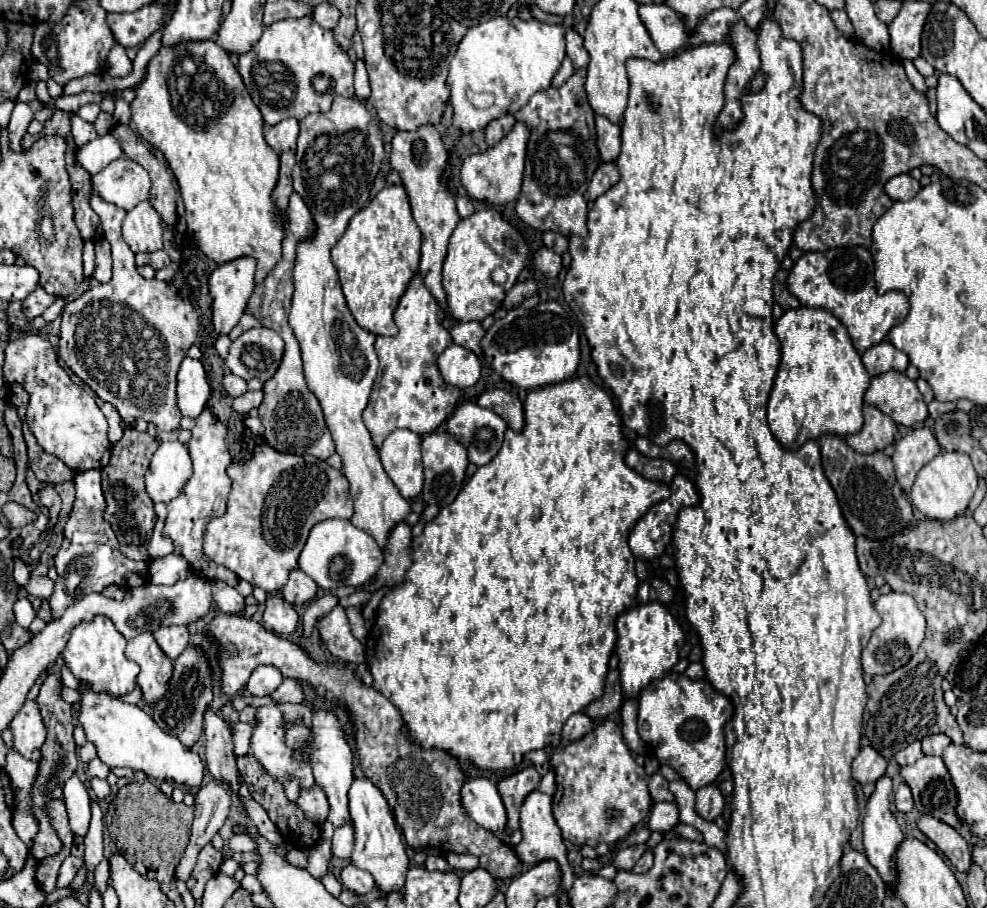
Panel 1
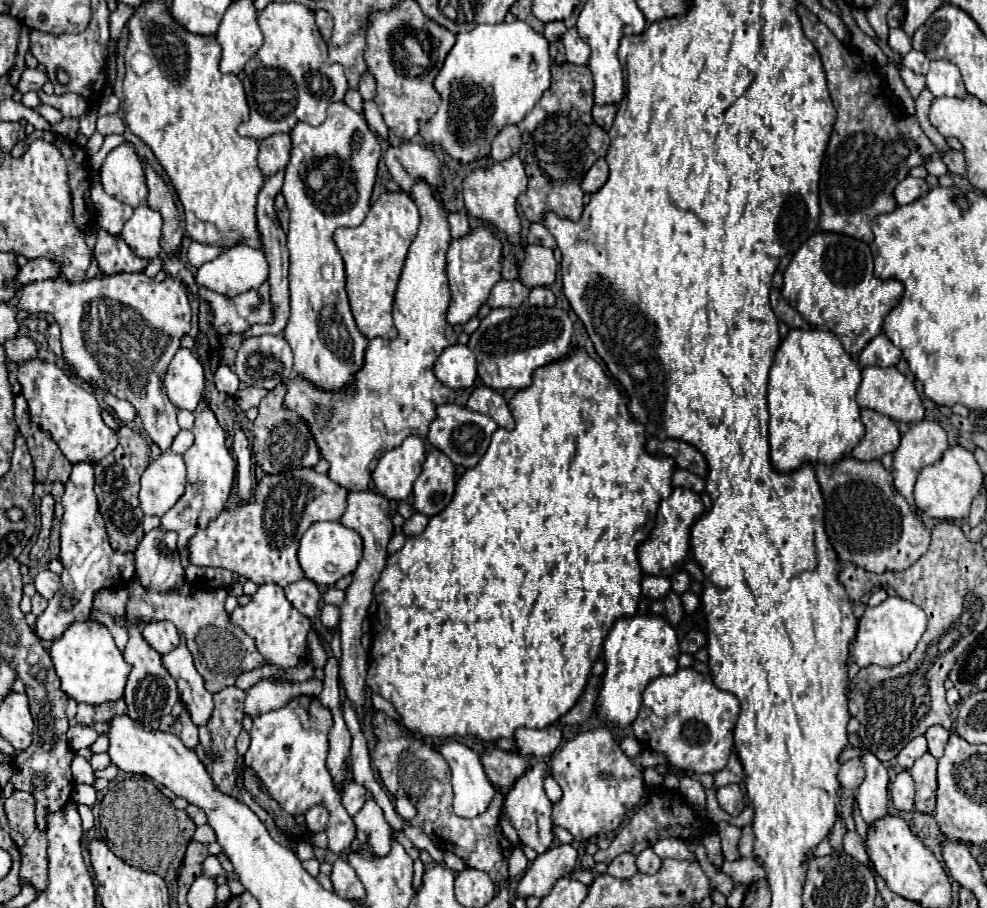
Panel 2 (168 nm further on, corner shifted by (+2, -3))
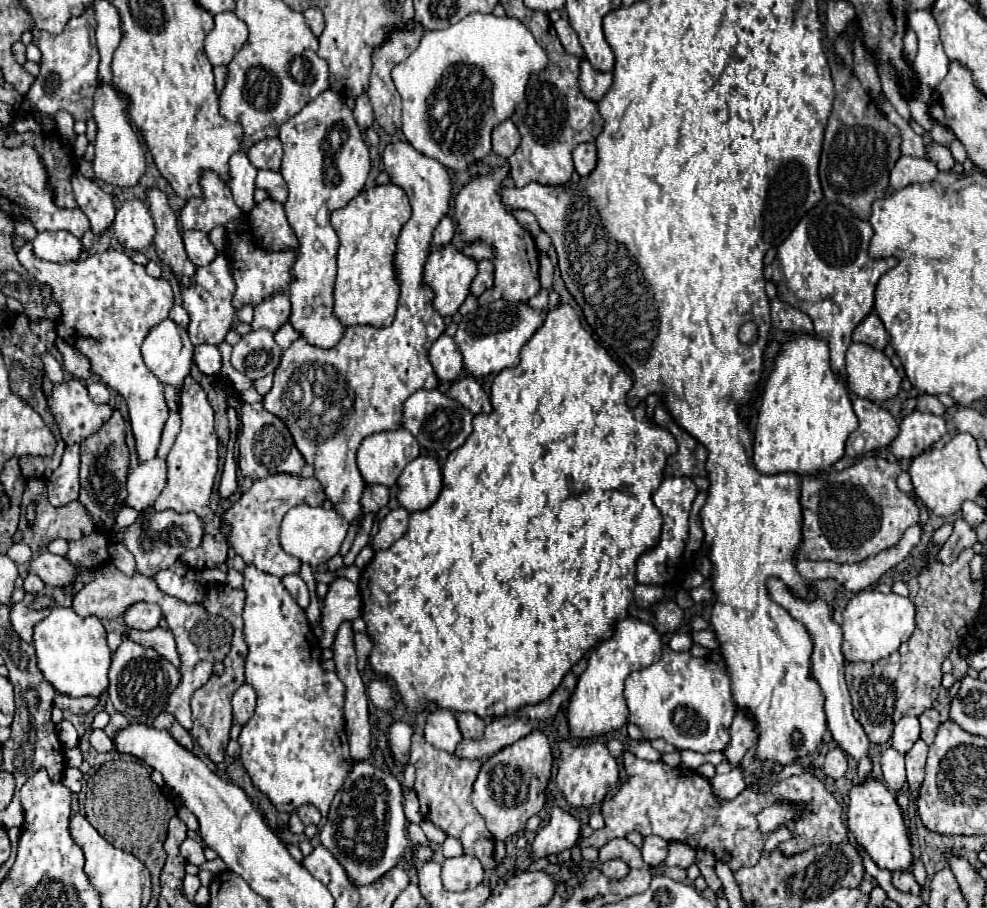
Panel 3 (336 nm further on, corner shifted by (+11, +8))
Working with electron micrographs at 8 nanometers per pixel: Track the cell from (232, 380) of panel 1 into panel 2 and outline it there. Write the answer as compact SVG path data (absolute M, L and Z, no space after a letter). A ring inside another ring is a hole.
M219 366L215 372L215 386L219 392L233 396L239 390L239 378L229 366Z

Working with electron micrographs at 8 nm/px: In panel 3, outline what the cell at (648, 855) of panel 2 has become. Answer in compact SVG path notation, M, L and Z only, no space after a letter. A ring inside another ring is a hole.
M656 835L644 837L644 847L642 847L642 857L650 865L660 865L668 855L668 841Z

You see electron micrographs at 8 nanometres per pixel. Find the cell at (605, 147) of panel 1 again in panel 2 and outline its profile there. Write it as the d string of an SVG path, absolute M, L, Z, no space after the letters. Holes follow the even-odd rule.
M609 104L609 106L593 106L593 120L597 126L605 128L605 132L609 132L609 128L613 126L613 116L617 114L617 106Z

